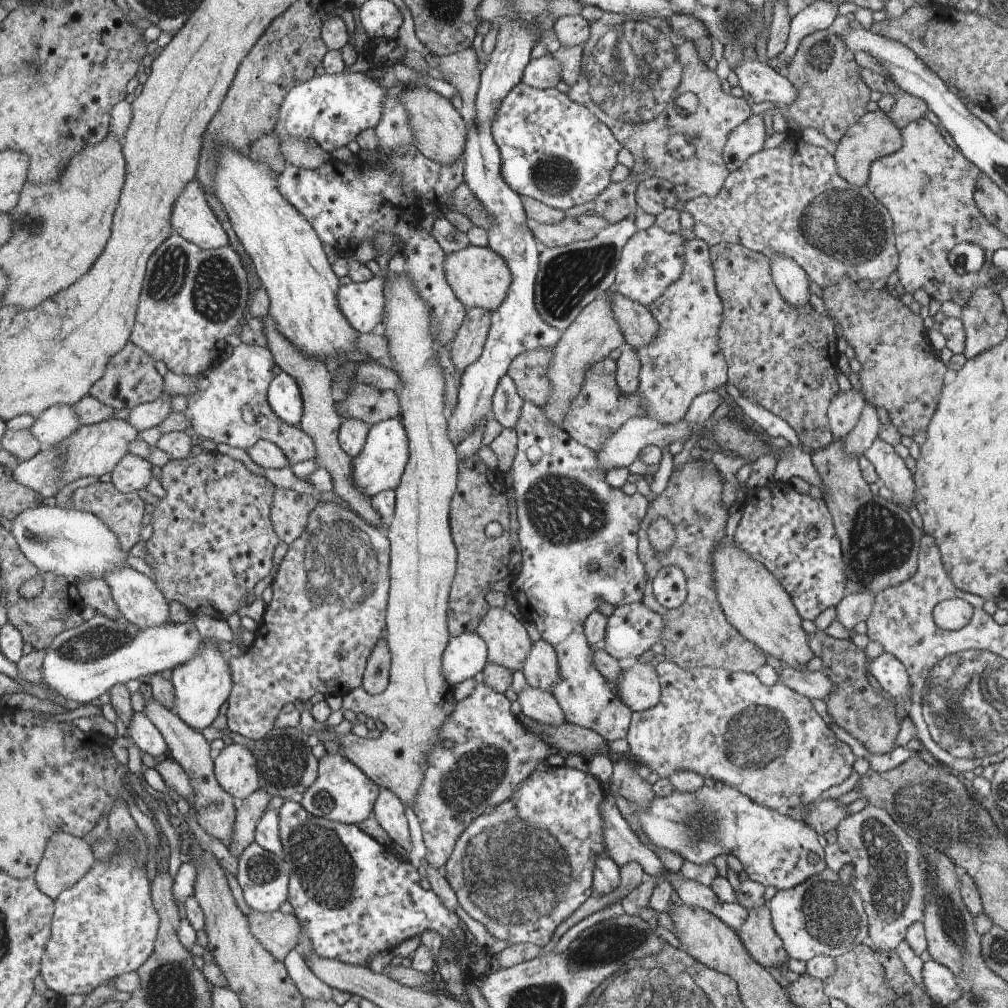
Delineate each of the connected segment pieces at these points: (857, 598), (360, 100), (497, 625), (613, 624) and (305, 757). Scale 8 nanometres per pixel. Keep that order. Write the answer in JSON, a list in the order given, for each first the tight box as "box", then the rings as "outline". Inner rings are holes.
[{"box":[836,590,875,631],"outline":[[[869,590],[847,594],[836,606],[837,619],[850,631],[858,622],[866,621],[875,603],[875,594]]]},{"box":[274,72,389,152],"outline":[[[366,72],[314,76],[296,86],[286,96],[274,134],[278,138],[296,137],[316,140],[318,146],[332,152],[355,140],[366,129],[375,128],[383,116],[383,103],[389,89]]]},{"box":[476,607,533,673],"outline":[[[490,607],[476,632],[486,641],[488,663],[499,664],[513,673],[523,670],[533,648],[532,640],[524,624],[508,609]]]},{"box":[605,602,666,659],"outline":[[[644,602],[618,605],[609,616],[609,625],[605,630],[605,651],[615,659],[640,658],[654,644],[662,643],[666,630],[665,618],[646,606]]]},{"box":[250,726,321,797],"outline":[[[300,726],[294,728],[274,727],[267,736],[257,740],[250,750],[254,754],[258,768],[258,789],[271,796],[289,797],[294,794],[304,794],[305,790],[314,784],[321,775],[320,760],[312,753],[314,739],[307,735]]]}]

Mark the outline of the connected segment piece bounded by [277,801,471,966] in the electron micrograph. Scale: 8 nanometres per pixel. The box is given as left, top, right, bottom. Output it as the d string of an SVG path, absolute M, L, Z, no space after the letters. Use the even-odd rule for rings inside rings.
M286 801L277 813L284 847L282 857L291 874L289 902L311 940L313 950L320 956L367 966L378 952L393 950L404 940L428 929L438 931L443 944L455 951L466 950L466 944L471 943L456 913L444 906L442 898L432 889L424 890L418 884L416 868L394 858L389 847L366 834L358 825L315 817L295 801Z

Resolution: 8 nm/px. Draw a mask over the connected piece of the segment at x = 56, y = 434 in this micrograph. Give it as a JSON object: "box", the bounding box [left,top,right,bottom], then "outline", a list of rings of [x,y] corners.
{"box":[30,404,82,448],"outline":[[[59,404],[46,409],[30,430],[43,447],[51,448],[73,435],[82,425],[74,405]]]}

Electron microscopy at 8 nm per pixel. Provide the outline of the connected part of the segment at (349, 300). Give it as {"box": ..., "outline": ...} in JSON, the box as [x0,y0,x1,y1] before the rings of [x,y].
{"box":[339,276,385,334],"outline":[[[373,276],[363,283],[350,283],[339,290],[339,306],[350,324],[360,333],[370,334],[382,322],[385,276]]]}

